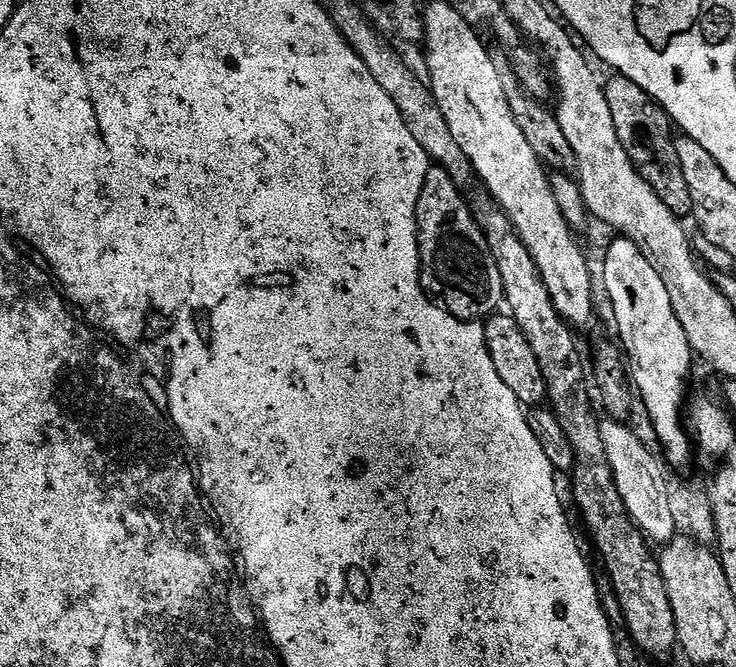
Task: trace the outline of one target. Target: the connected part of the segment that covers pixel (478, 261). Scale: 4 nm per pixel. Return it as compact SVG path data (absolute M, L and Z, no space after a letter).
M439 166L429 167L426 182L422 182L422 194L418 194L416 211L416 233L418 234L418 254L420 255L420 286L440 307L459 320L483 321L504 304L502 274L490 254L490 246L472 213L472 205L465 193L452 181L450 174Z

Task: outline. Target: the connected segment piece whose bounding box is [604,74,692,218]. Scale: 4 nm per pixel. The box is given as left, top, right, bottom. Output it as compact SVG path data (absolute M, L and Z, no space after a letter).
M619 74L609 75L604 84L606 102L610 106L610 115L614 117L614 130L618 130L618 142L630 158L630 162L650 182L650 190L670 206L675 216L688 218L692 216L690 189L686 187L686 177L682 174L682 165L678 163L678 150L674 139L674 125L663 106L657 104L638 82Z

